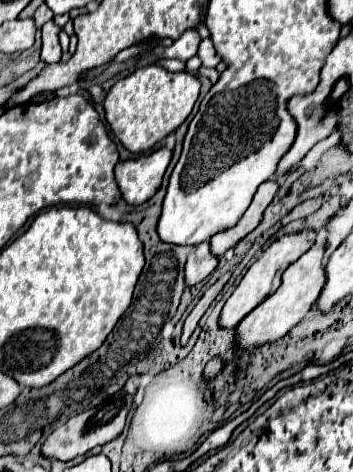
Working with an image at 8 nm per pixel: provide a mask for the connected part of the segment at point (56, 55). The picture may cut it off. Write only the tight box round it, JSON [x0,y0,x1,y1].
[42,21,62,63]

